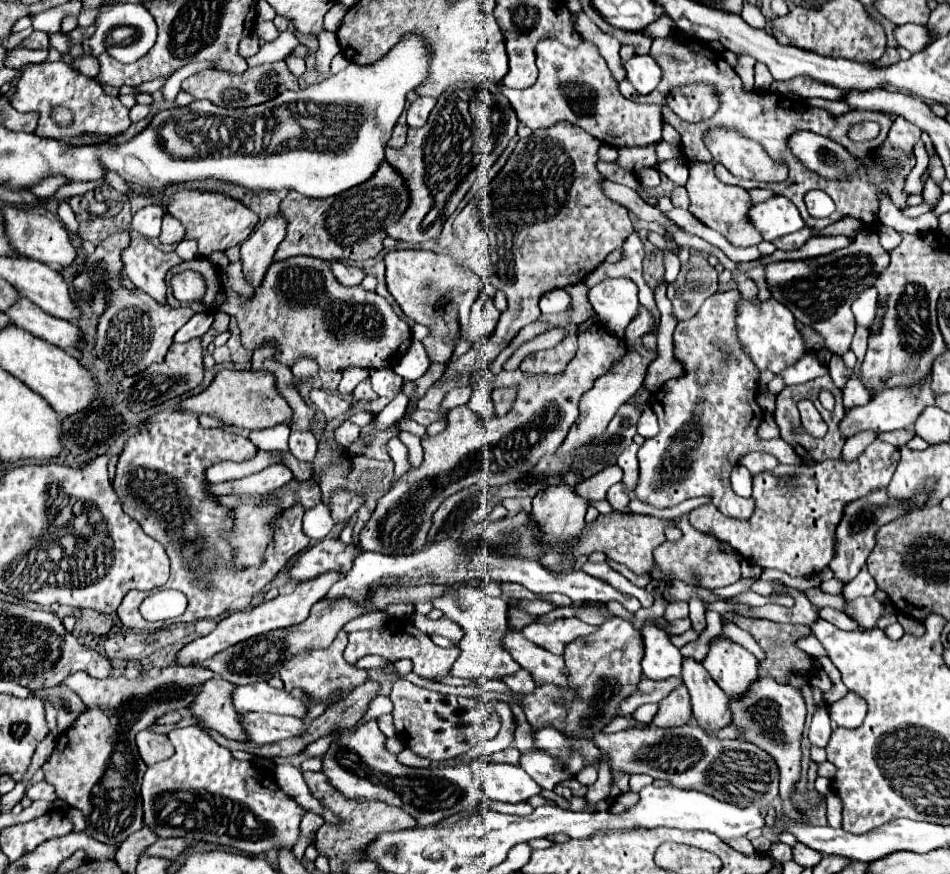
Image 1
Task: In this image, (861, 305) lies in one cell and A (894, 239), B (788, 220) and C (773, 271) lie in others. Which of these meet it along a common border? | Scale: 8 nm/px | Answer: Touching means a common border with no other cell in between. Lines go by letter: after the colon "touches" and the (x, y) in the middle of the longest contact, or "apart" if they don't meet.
A: apart
B: apart
C: touches (854, 299)

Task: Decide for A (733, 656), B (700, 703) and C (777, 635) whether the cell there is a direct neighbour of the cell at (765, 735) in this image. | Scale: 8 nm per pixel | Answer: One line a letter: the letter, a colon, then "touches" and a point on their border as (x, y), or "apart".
A: touches (747, 692)
B: touches (731, 713)
C: touches (774, 679)

